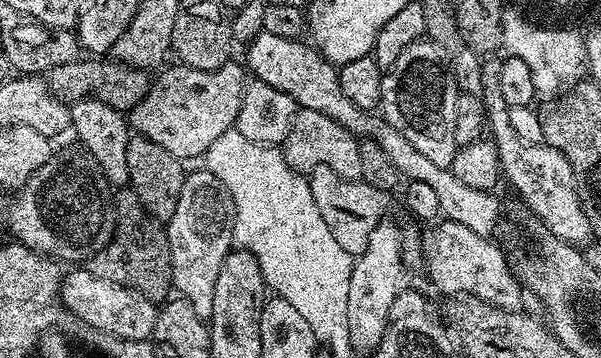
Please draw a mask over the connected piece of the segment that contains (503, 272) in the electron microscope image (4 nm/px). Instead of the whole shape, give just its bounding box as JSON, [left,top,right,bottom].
[422,218,526,311]

